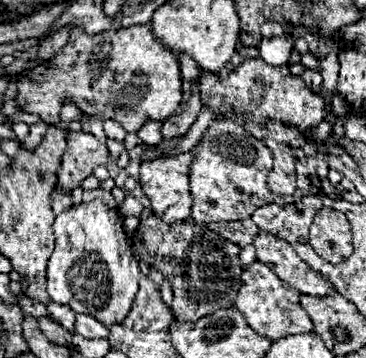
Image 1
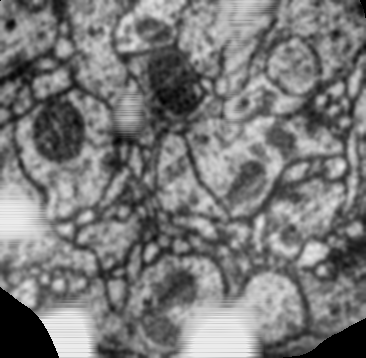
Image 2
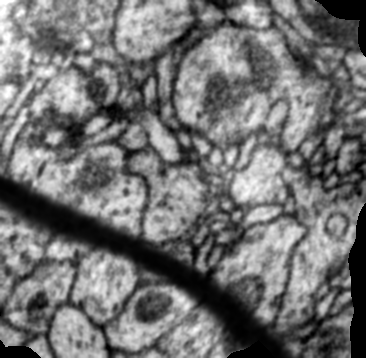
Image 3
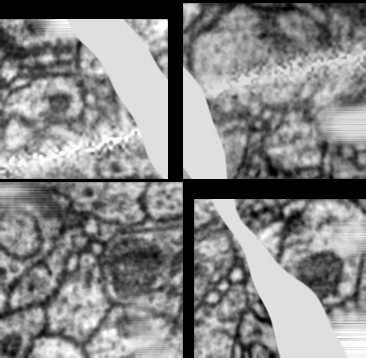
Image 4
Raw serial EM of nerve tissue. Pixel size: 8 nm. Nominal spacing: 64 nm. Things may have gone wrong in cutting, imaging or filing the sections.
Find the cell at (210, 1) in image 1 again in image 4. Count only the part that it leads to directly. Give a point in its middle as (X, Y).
(147, 23)

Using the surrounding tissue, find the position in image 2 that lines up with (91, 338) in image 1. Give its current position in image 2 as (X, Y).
(41, 75)

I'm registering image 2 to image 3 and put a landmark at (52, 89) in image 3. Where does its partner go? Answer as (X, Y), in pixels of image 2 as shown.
(331, 220)

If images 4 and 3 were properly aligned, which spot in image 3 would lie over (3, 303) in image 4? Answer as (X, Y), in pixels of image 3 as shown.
(32, 254)

